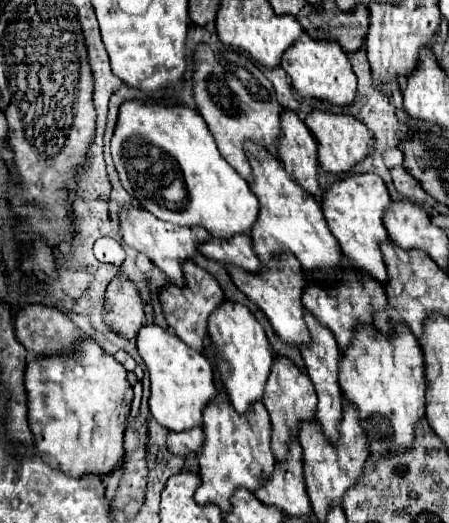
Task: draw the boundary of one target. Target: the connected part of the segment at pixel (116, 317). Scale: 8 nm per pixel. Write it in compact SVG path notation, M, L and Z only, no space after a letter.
M118 275L104 295L106 325L124 339L134 339L144 321L144 307L138 289L126 275Z

